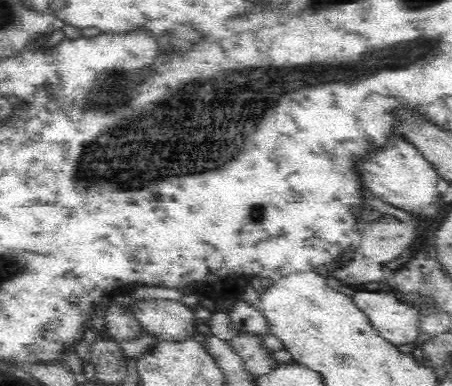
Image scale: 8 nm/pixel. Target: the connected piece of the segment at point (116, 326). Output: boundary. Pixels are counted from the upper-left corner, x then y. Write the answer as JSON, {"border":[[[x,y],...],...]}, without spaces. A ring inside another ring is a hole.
{"border":[[[110,304],[105,316],[105,326],[112,340],[120,343],[129,343],[140,340],[145,335],[140,323],[132,312],[122,306]]]}

